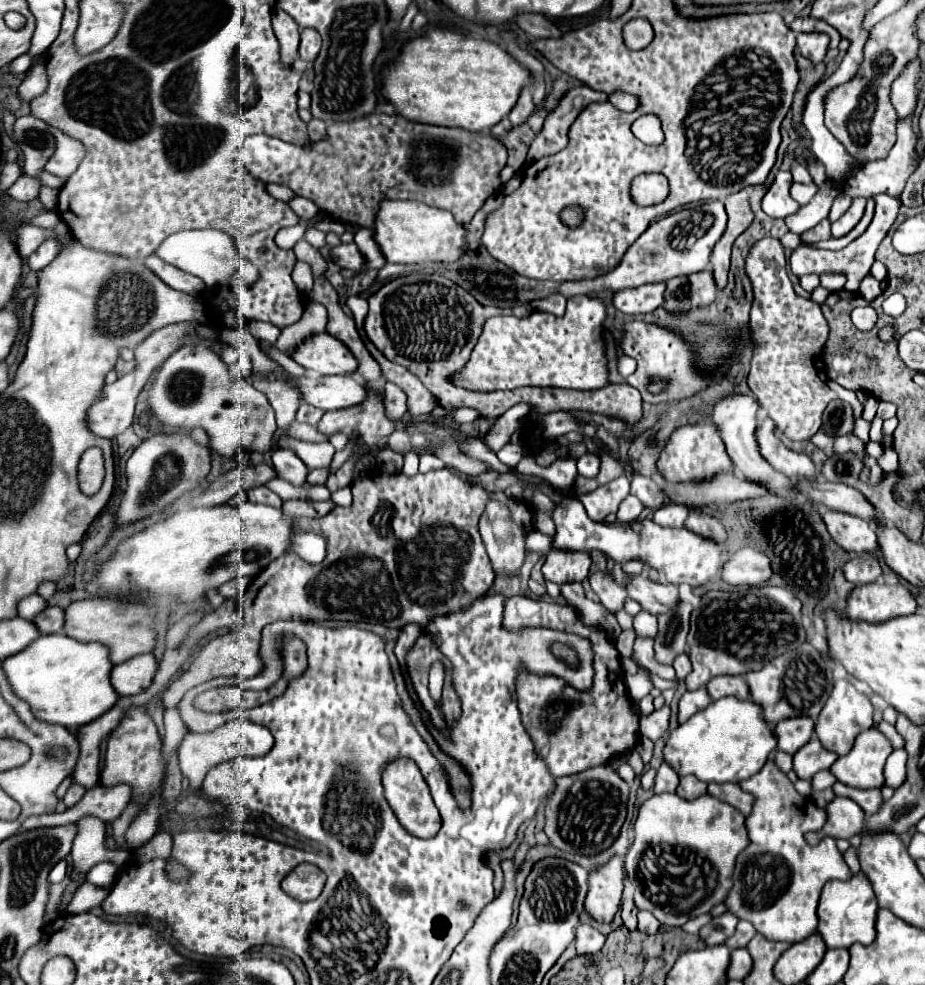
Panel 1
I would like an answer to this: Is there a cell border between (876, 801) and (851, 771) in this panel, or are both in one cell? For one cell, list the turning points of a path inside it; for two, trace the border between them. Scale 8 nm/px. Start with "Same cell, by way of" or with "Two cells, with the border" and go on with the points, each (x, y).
Two cells, with the border (837, 780), (840, 783), (847, 785), (848, 787), (855, 787), (859, 790), (880, 788)

